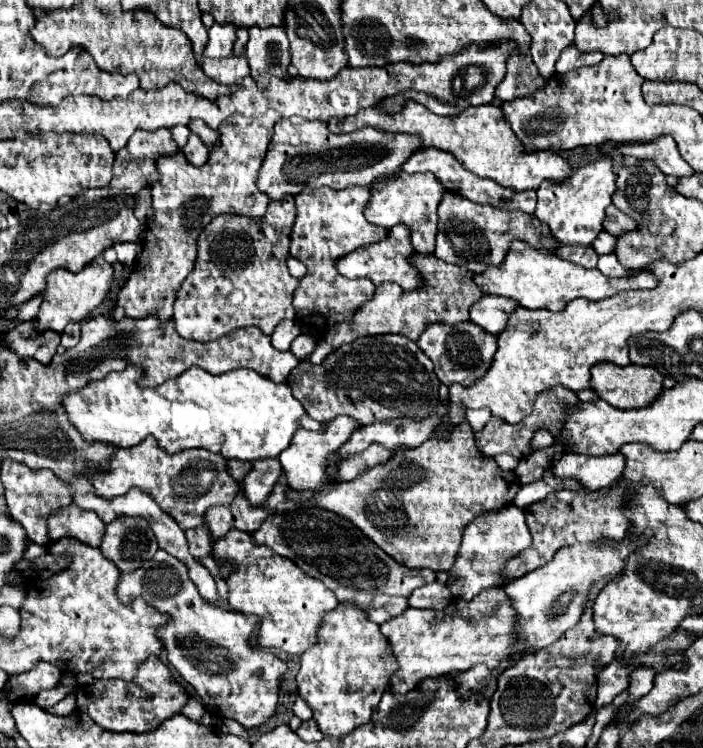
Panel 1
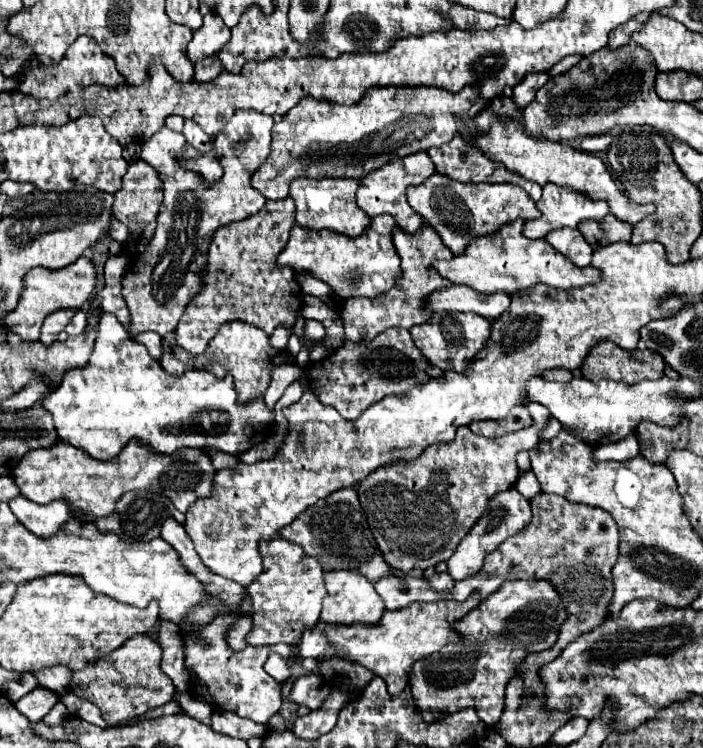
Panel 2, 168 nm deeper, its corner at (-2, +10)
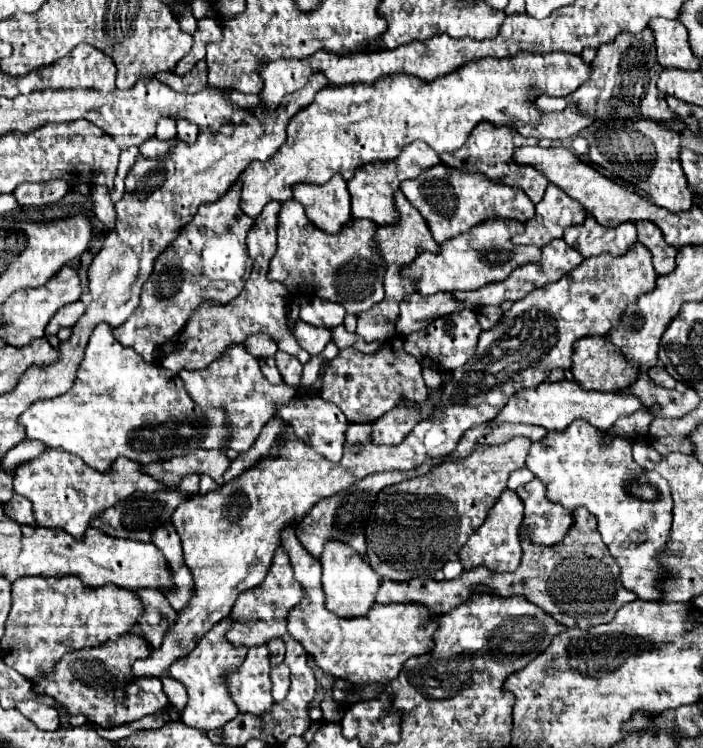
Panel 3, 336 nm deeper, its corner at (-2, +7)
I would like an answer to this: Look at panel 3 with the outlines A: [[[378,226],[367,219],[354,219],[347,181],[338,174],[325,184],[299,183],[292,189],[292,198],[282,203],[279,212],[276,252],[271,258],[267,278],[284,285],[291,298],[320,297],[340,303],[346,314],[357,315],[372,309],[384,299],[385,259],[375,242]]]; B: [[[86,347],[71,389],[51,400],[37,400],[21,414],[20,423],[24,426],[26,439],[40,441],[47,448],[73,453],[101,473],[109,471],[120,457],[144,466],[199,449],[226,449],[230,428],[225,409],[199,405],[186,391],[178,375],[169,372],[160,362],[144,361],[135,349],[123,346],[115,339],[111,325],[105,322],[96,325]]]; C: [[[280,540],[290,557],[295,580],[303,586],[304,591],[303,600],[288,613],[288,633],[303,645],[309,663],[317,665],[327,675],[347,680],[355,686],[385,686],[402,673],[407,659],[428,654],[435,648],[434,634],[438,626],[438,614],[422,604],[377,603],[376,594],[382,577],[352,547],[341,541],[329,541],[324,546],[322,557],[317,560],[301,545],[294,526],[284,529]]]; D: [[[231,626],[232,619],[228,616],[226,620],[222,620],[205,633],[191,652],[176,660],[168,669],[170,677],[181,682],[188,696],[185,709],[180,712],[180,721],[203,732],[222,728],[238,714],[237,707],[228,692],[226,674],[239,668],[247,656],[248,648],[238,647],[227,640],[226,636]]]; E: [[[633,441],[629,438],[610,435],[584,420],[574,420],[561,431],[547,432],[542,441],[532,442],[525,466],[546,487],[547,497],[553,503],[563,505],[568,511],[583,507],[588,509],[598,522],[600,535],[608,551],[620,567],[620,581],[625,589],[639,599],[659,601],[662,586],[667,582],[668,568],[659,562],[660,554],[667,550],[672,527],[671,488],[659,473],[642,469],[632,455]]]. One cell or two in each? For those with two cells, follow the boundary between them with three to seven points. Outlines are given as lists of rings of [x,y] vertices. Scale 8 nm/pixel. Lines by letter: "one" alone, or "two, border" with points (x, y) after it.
A: two, border (292, 198), (303, 207), (306, 216), (327, 233), (339, 232), (352, 220)
B: one
C: two, border (320, 560), (320, 583), (324, 605), (328, 610), (347, 618), (362, 616), (375, 601)
D: one
E: one

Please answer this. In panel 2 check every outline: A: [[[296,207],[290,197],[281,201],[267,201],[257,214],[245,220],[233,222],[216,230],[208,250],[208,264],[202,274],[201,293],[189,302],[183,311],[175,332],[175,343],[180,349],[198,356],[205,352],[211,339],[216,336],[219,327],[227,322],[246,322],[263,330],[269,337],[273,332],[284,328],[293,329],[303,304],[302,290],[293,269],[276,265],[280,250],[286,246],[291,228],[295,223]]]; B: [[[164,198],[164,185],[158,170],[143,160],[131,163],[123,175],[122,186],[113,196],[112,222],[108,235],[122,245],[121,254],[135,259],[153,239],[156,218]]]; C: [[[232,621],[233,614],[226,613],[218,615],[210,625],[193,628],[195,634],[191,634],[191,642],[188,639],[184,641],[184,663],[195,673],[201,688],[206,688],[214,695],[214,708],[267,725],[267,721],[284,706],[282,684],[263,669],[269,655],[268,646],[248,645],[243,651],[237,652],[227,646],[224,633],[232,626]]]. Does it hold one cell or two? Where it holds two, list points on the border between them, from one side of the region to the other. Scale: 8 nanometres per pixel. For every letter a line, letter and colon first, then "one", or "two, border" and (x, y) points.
A: one
B: two, border (112, 217), (114, 216), (118, 219), (127, 229), (127, 236), (122, 245)
C: one

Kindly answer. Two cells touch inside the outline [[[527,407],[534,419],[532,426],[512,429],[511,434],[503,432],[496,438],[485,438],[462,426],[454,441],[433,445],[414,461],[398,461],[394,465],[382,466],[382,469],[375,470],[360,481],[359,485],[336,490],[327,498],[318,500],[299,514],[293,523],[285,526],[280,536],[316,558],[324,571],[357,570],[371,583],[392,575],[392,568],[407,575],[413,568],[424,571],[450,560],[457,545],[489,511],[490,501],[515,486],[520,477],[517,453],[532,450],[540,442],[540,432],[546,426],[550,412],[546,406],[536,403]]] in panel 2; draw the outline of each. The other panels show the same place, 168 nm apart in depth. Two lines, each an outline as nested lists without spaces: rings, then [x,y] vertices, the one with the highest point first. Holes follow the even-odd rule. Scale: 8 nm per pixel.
[[[532,403],[527,406],[534,424],[522,429],[512,429],[511,434],[503,432],[498,437],[485,438],[462,426],[452,442],[433,445],[414,461],[394,462],[394,465],[382,466],[354,488],[358,490],[359,501],[363,508],[374,542],[383,555],[388,567],[403,572],[413,568],[427,570],[444,560],[450,560],[457,545],[474,529],[482,516],[490,509],[490,501],[505,490],[515,486],[520,477],[516,464],[517,453],[532,450],[540,442],[540,432],[546,426],[549,410],[546,406]]]
[[[354,487],[336,490],[327,498],[299,514],[295,521],[282,529],[280,536],[299,545],[304,553],[316,558],[324,571],[357,570],[371,583],[392,575],[392,568],[383,561],[383,555],[374,542],[371,529]]]

